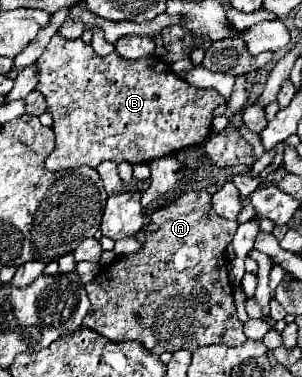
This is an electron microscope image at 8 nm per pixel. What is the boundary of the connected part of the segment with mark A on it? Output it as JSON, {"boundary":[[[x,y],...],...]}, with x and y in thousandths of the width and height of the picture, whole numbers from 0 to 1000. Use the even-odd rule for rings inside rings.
{"boundary":[[[652,491],[560,549],[513,560],[480,602],[474,655],[387,682],[281,756],[301,820],[275,846],[275,867],[368,905],[460,905],[520,942],[540,931],[579,936],[593,926],[646,931],[699,910],[791,920],[818,905],[772,804],[745,676],[791,592],[732,581],[699,554],[692,507],[692,491]],[[666,767],[692,777],[692,825],[672,820],[659,793],[652,772]]]}

